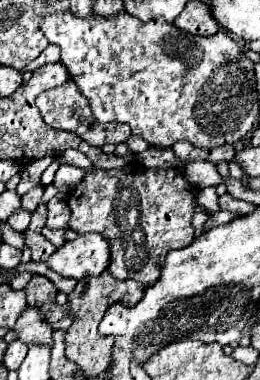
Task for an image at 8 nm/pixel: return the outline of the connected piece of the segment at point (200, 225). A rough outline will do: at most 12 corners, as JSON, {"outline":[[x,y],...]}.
{"outline":[[197,204],[192,218],[194,237],[204,233],[204,223],[208,214]]}

